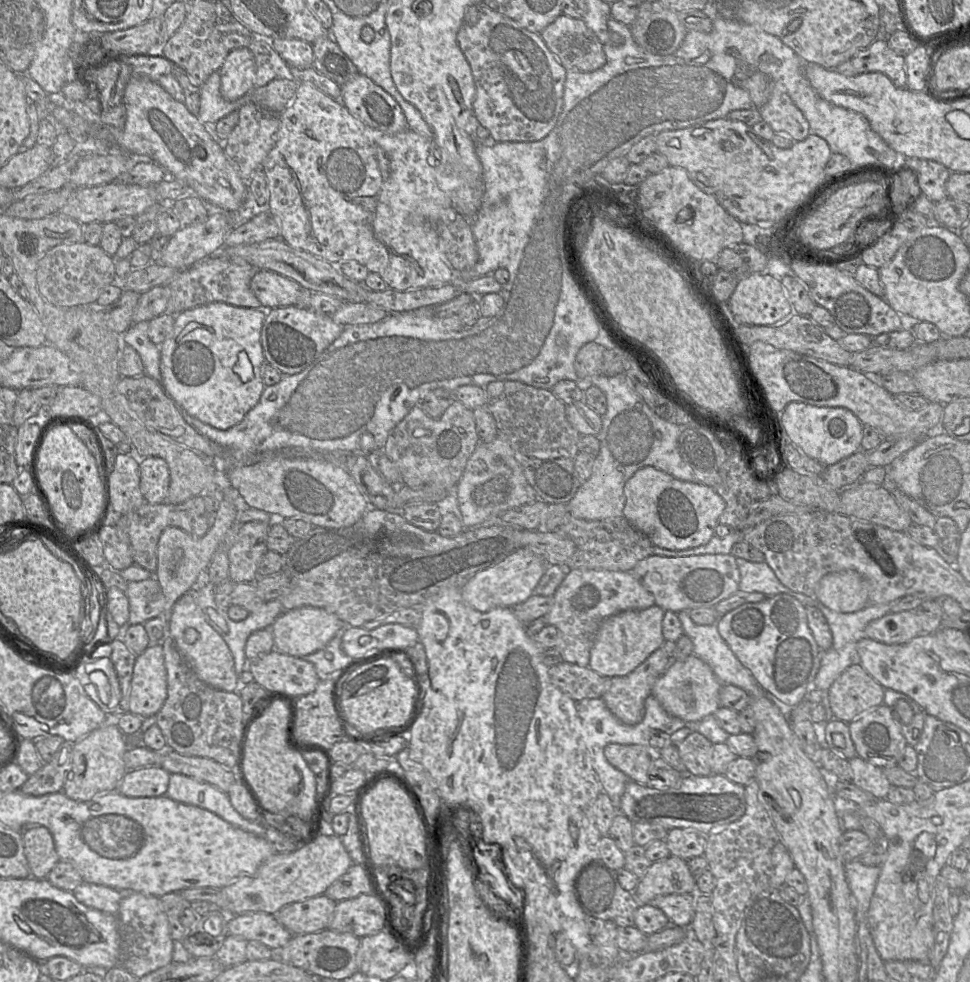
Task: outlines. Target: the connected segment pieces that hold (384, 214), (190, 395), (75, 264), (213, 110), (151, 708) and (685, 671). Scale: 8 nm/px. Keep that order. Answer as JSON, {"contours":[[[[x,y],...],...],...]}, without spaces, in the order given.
{"contours":[[[[299,82],[293,101],[280,114],[280,125],[276,142],[262,163],[266,175],[269,201],[267,210],[279,226],[279,238],[291,247],[313,254],[329,263],[354,260],[365,266],[369,272],[379,275],[387,284],[387,289],[406,291],[416,288],[438,287],[448,284],[454,278],[454,271],[439,251],[437,219],[441,209],[452,207],[449,197],[439,188],[435,177],[435,160],[440,153],[435,148],[434,138],[420,135],[410,129],[397,134],[388,134],[366,125],[353,116],[340,100],[326,95],[307,82]]],[[[212,302],[186,310],[175,316],[174,330],[161,345],[162,386],[186,413],[219,430],[240,423],[259,402],[264,388],[262,368],[266,363],[260,335],[266,312],[225,302]]],[[[85,241],[60,244],[49,249],[38,261],[36,269],[37,288],[44,299],[56,306],[71,307],[95,304],[101,291],[117,282],[112,256],[99,245]]],[[[216,71],[199,87],[200,109],[198,119],[202,123],[216,123],[231,112],[238,111],[244,103],[250,101],[249,97],[243,97],[235,101],[224,99],[220,92],[220,86],[220,74],[219,71]]],[[[161,643],[150,644],[136,656],[130,682],[129,712],[141,718],[156,715],[167,697],[167,673]]],[[[694,654],[683,660],[672,660],[666,671],[655,682],[651,695],[670,715],[693,723],[714,715],[720,706],[722,684],[711,668]]]]}

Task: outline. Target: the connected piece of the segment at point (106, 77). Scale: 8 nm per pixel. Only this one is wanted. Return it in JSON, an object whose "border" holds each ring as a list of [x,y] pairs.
{"border":[[[159,52],[145,55],[123,55],[118,60],[111,60],[96,72],[96,83],[99,91],[98,99],[101,103],[102,112],[100,124],[115,126],[123,129],[126,121],[126,109],[123,104],[125,87],[133,76],[143,76],[158,83],[175,100],[184,102],[184,94],[178,81],[172,73],[173,63],[166,59]]]}

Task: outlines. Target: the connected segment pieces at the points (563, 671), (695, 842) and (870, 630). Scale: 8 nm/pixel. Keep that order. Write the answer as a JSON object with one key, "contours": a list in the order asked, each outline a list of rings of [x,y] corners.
{"contours":[[[[562,662],[549,667],[552,683],[573,700],[601,698],[608,690],[611,678],[599,675],[587,667]]],[[[675,828],[668,831],[665,842],[671,855],[689,860],[703,856],[706,836],[696,830]]],[[[915,611],[888,613],[871,621],[864,630],[865,638],[883,644],[904,644],[920,635]]]]}

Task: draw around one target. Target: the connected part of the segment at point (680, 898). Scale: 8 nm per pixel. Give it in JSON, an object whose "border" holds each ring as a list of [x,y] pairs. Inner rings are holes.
{"border":[[[694,893],[657,896],[648,904],[660,908],[670,925],[689,927],[694,916]]]}

